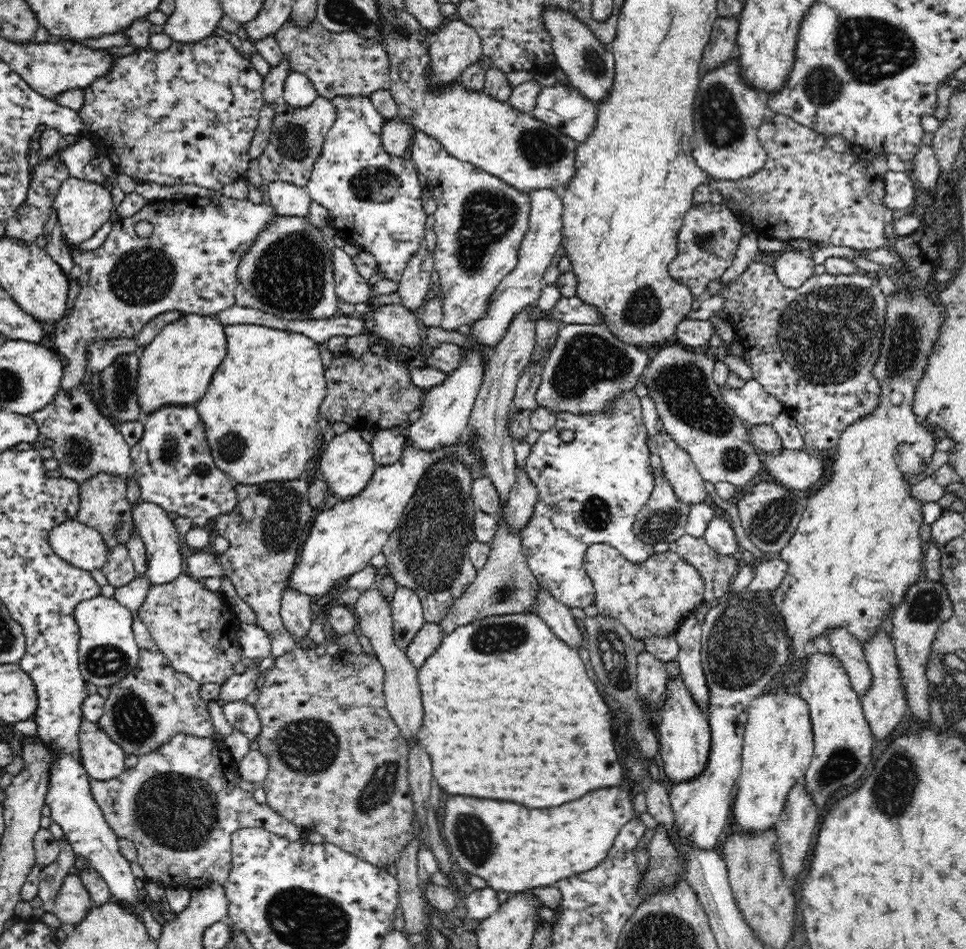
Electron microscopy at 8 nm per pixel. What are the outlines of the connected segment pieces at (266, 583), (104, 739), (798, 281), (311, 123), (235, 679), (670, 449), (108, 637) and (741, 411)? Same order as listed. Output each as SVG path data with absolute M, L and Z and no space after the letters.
M304 479L254 486L235 484L234 490L239 501L235 511L214 520L218 534L229 540L228 550L217 555L218 561L238 596L256 613L259 626L272 642L272 656L278 658L296 647L281 621L282 592L302 546L301 536L317 510L311 506L309 485Z
M85 720L80 730L82 764L93 780L111 780L123 774L127 768L124 760L127 753L99 726Z
M794 250L784 251L773 266L779 281L788 289L801 288L814 275L814 268L814 261Z
M322 96L306 108L292 108L286 102L276 104L274 108L276 118L268 146L257 158L260 172L268 182L282 181L304 187L310 180L313 164L322 150L327 132L336 120L336 109L329 99Z
M254 660L255 667L247 668L242 674L234 674L232 678L228 678L220 687L219 695L216 699L220 705L228 705L231 703L245 700L248 694L252 694L259 685L260 675L258 674L258 664L260 661Z
M662 427L655 435L656 452L662 462L662 470L672 490L687 504L706 501L706 481L694 466L690 453L682 449L672 435Z
M100 595L80 602L74 615L80 625L79 667L86 682L97 687L111 688L138 668L141 648L134 638L132 624L136 613L132 609L120 604L114 596Z
M754 378L738 388L724 384L720 389L722 398L746 426L772 425L780 413L785 412L784 405L770 396Z

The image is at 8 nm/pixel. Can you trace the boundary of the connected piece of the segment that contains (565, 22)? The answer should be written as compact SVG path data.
M558 5L544 8L540 19L545 31L550 35L556 68L563 70L567 76L566 82L594 103L608 96L615 73L615 60L609 46L600 42L592 29L570 9Z

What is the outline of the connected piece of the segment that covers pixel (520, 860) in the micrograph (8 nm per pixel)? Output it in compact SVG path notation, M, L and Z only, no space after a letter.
M606 787L600 788L600 790L594 790L594 792L588 792L588 794L582 796L580 800L562 804L562 806L558 806L558 808L546 808L546 810L532 810L532 808L528 810L528 808L524 808L522 804L504 804L504 802L494 802L494 800L474 800L474 798L466 798L466 796L452 796L452 798L446 802L446 809L444 810L444 816L440 824L443 826L441 833L448 846L452 862L456 862L462 870L484 878L487 882L487 886L493 888L495 891L522 893L523 891L531 890L537 886L556 884L559 880L570 878L570 876L576 874L584 874L584 872L588 872L588 870L600 866L602 860L606 860L608 852L610 852L610 849L614 846L620 827L623 827L629 820L636 817L644 822L644 825L648 827L650 833L654 830L658 830L659 824L649 812L636 813L630 792L622 790L620 787Z

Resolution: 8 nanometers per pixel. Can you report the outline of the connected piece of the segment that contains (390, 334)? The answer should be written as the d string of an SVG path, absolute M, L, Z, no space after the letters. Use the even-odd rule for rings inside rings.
M402 303L382 306L377 313L373 307L371 304L367 314L367 317L376 322L372 331L376 331L382 339L395 347L406 346L416 352L422 350L424 340L420 336L420 322L413 310Z

